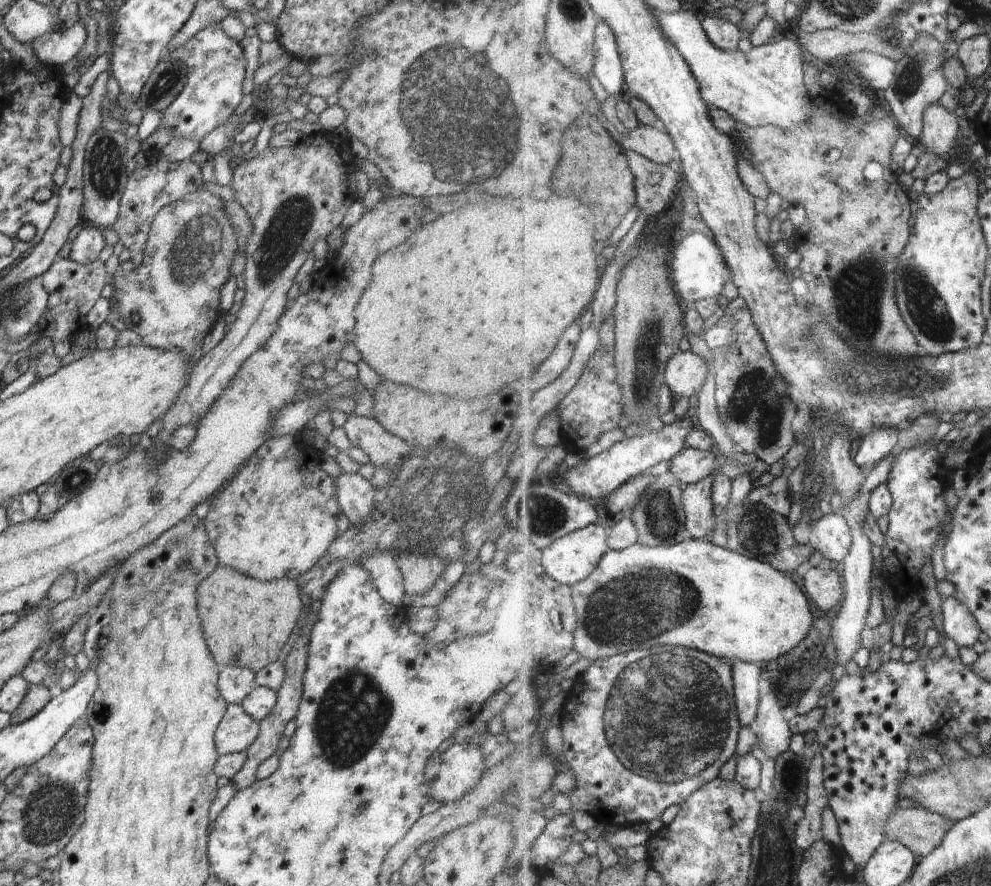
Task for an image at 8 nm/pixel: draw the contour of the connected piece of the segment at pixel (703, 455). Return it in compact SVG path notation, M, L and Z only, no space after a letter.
M688 447L673 458L671 472L680 478L684 486L698 484L714 474L723 460L715 452Z

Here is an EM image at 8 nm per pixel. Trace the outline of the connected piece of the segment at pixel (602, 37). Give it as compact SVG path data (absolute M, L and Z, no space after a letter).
M606 22L597 28L597 67L595 76L610 95L618 95L627 88L627 78L617 36Z

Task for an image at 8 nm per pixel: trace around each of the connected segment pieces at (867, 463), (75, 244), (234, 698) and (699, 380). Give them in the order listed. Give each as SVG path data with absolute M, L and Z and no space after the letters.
M882 428L878 432L872 432L862 441L855 457L856 464L860 468L874 470L880 462L890 458L898 450L900 439L901 430L898 428Z
M97 224L86 226L73 240L69 259L81 265L98 261L98 255L104 246L106 244L100 226Z
M225 666L219 669L218 692L229 705L240 705L256 686L255 672L248 668Z
M693 350L680 351L673 359L666 373L666 383L678 397L700 394L708 378L708 364Z

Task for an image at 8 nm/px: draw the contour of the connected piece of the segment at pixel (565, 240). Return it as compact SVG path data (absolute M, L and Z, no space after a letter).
M554 194L552 200L500 200L492 204L466 206L464 212L450 212L436 218L430 224L422 224L400 246L392 248L374 262L370 286L362 292L360 302L354 310L354 344L361 358L386 381L408 385L428 394L443 394L464 398L480 398L484 394L496 392L504 384L516 384L524 377L532 378L534 373L554 354L554 350L568 328L577 322L594 303L597 290L601 286L598 252L596 252L596 214L592 208L575 198Z

